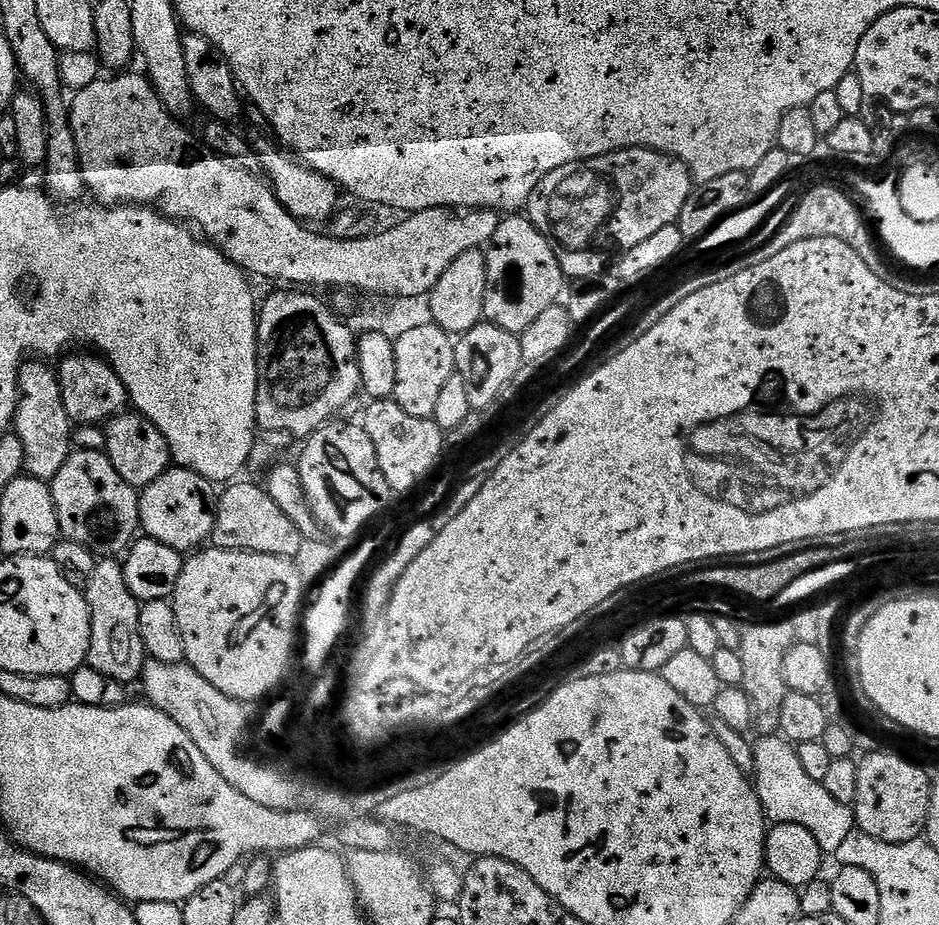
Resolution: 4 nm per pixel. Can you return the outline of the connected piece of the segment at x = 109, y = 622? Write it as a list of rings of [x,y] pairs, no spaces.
[[[116,558],[97,559],[94,574],[82,588],[88,609],[90,610],[90,650],[87,667],[98,670],[107,680],[113,680],[125,686],[139,681],[144,674],[146,653],[142,646],[142,634],[138,634],[138,614],[141,601],[130,594],[126,586],[126,574],[123,563]]]

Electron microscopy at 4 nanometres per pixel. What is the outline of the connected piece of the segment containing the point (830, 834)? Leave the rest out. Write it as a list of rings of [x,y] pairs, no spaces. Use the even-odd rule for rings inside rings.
[[[759,735],[753,741],[753,750],[755,770],[752,778],[767,821],[803,826],[810,830],[826,854],[835,854],[847,835],[856,830],[855,809],[835,800],[823,782],[807,775],[797,747],[783,736]]]

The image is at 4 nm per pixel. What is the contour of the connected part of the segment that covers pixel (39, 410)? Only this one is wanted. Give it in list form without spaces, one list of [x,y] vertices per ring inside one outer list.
[[[42,360],[25,361],[19,372],[20,400],[13,420],[14,434],[23,444],[24,472],[38,480],[50,482],[65,465],[74,450],[74,425],[62,402],[57,373]]]

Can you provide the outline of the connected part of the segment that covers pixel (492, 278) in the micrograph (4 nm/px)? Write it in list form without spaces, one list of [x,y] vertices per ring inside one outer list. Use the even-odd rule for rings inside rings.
[[[505,215],[500,221],[498,230],[494,230],[494,238],[486,245],[484,320],[494,326],[502,326],[502,330],[522,333],[526,330],[526,326],[530,326],[530,322],[534,322],[534,318],[550,310],[550,306],[561,299],[565,291],[564,284],[566,285],[566,277],[560,269],[560,263],[548,239],[528,221],[527,215]]]

